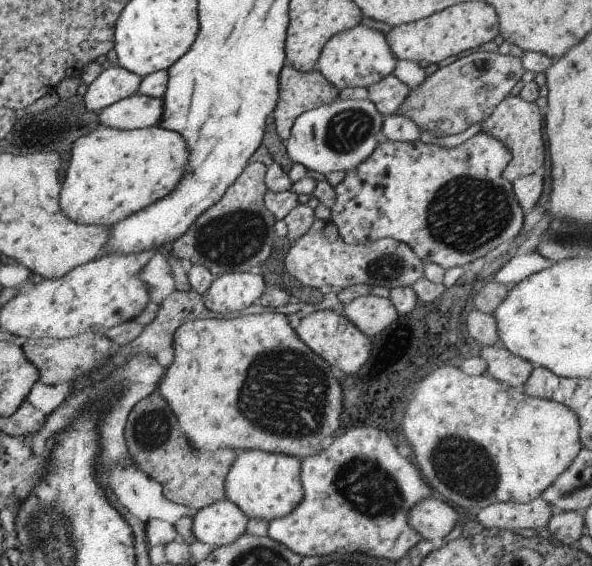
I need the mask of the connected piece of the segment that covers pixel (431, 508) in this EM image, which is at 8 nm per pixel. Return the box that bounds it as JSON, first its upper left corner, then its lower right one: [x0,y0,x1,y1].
[406,496,458,543]

